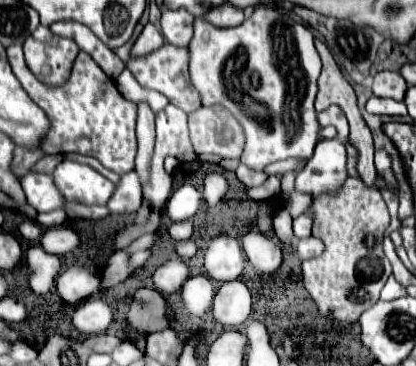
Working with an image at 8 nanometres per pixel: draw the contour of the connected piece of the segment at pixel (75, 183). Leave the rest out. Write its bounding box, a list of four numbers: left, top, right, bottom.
[53,160,115,204]

